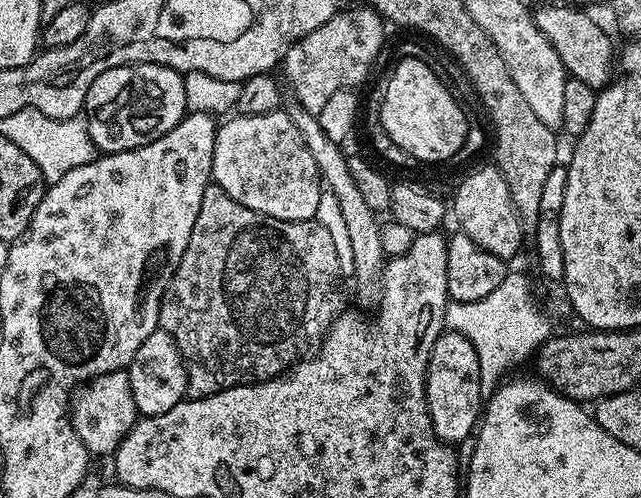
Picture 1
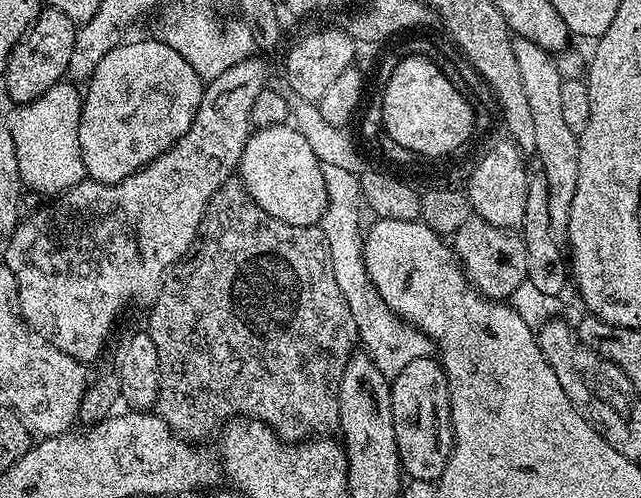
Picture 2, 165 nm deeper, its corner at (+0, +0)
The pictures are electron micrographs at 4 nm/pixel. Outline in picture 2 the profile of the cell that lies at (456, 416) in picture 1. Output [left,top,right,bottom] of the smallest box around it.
[391,356,452,481]

